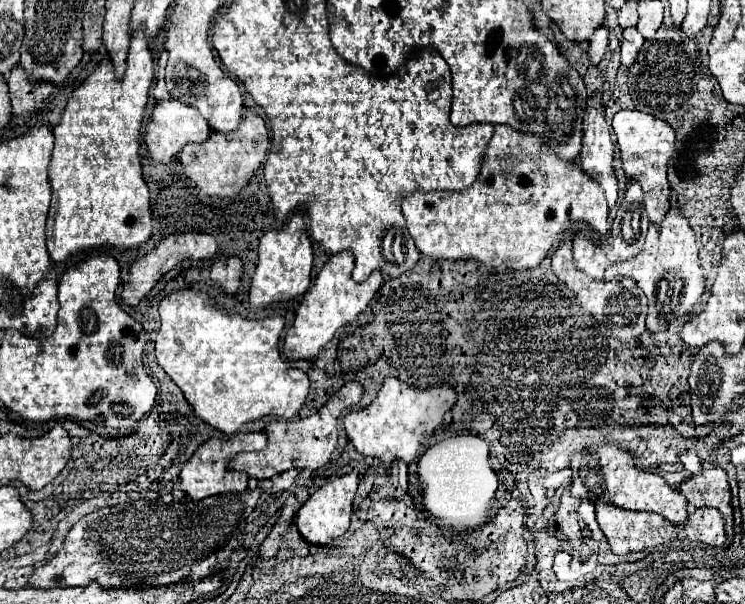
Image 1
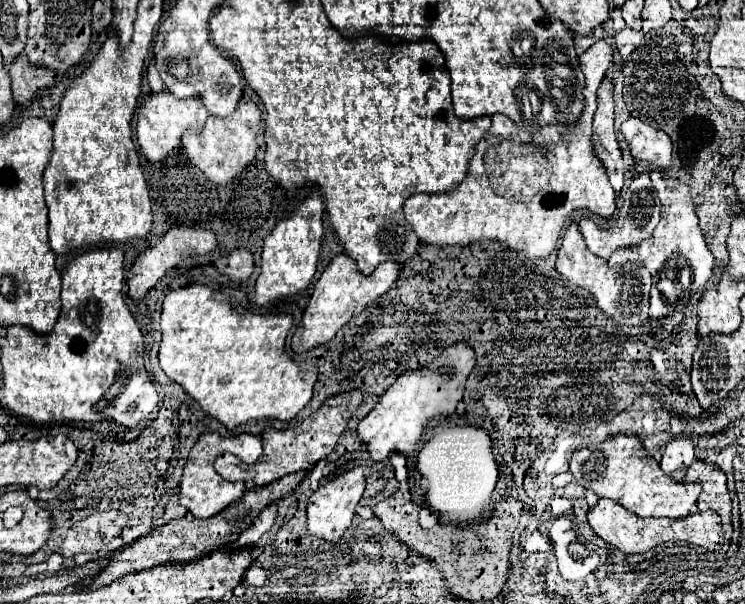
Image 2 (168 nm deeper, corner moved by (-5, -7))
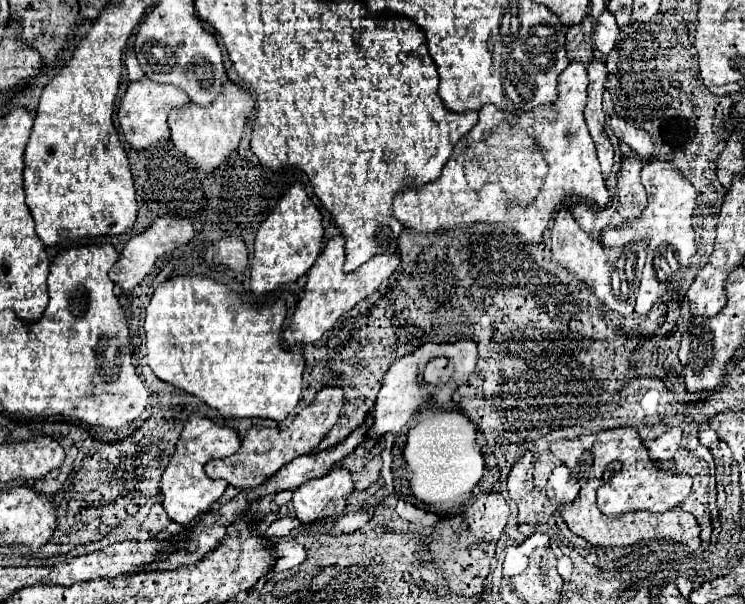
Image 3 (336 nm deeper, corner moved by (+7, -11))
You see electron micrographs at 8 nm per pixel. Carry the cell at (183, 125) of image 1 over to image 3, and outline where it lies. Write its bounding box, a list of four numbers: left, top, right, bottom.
[118,76,188,154]

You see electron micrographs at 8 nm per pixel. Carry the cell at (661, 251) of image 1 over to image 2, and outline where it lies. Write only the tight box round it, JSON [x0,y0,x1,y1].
[608,172,714,318]

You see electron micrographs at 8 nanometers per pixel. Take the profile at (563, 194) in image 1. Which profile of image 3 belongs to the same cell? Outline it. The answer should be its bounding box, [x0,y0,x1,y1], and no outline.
[394,62,608,246]

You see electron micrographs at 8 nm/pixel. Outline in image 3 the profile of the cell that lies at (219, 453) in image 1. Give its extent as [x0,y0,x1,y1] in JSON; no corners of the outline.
[160,414,240,526]

